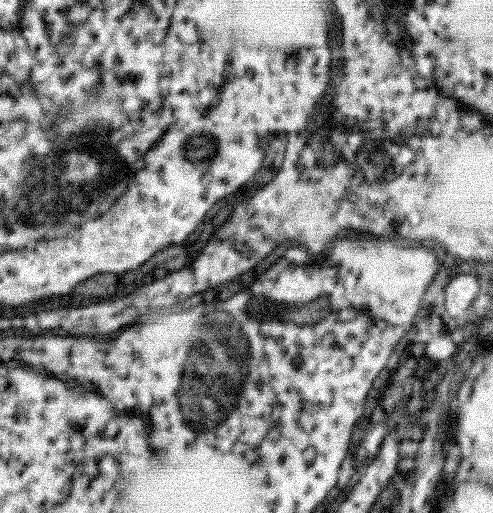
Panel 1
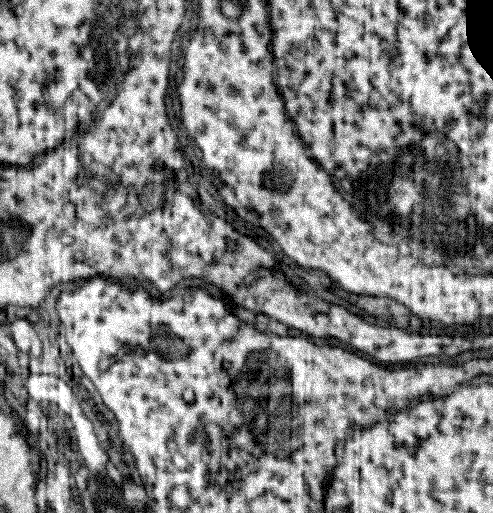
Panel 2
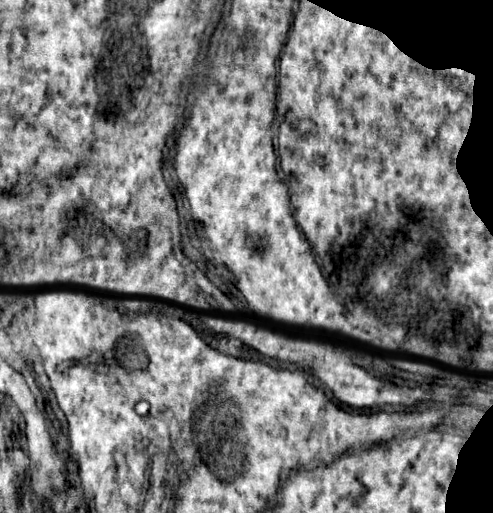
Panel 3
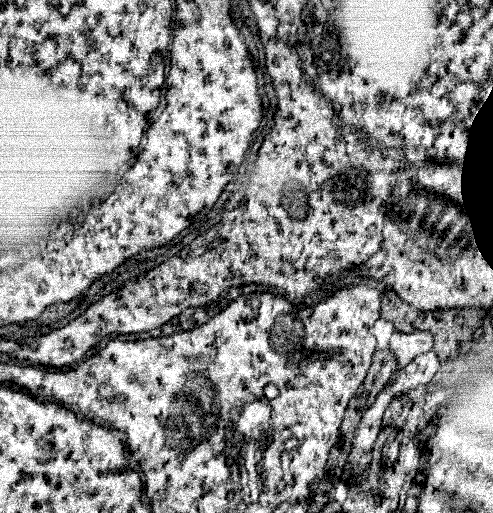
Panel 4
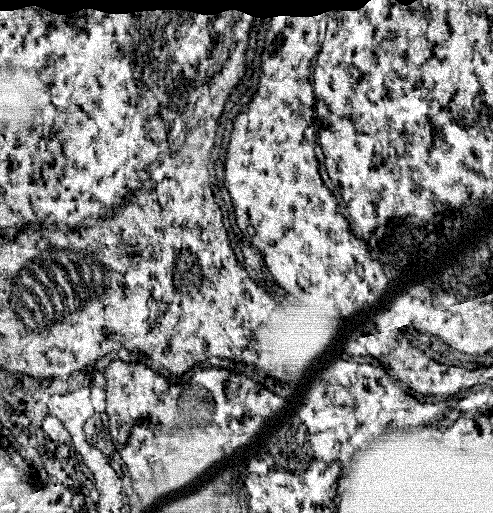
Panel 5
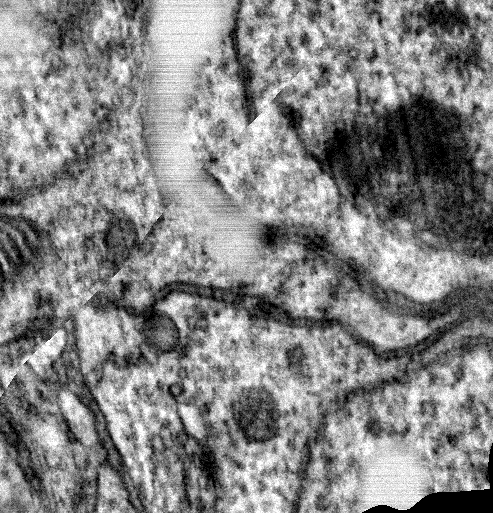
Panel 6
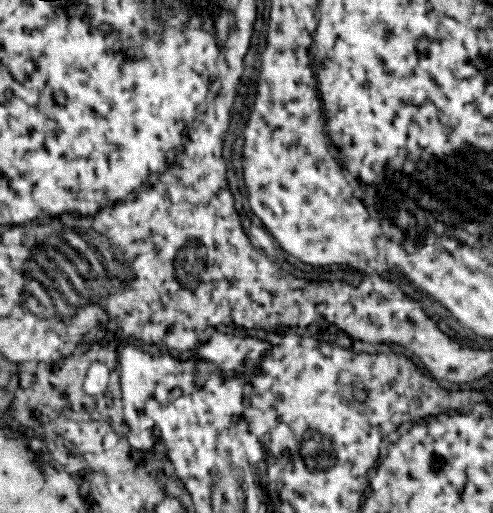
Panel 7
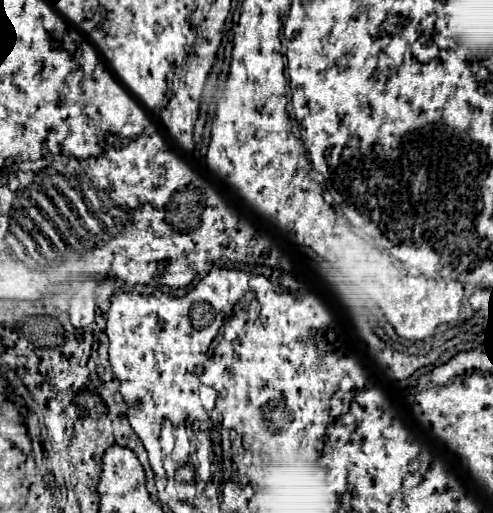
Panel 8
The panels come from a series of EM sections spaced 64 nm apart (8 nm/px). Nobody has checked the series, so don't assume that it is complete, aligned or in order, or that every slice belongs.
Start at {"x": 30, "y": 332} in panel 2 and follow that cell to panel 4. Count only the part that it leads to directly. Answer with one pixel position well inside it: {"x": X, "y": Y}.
{"x": 406, "y": 346}

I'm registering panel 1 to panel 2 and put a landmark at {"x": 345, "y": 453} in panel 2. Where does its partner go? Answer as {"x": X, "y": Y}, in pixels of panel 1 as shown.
{"x": 144, "y": 424}

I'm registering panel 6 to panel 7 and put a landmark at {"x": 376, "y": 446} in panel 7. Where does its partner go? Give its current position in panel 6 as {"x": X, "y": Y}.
{"x": 314, "y": 414}

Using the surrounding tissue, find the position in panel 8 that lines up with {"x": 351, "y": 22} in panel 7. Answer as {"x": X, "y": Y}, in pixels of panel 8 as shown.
{"x": 324, "y": 0}

